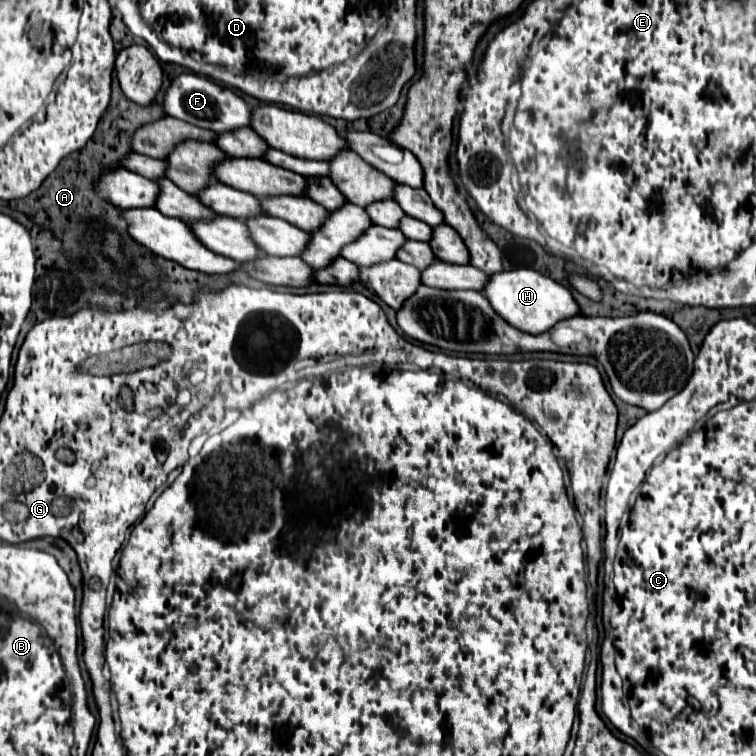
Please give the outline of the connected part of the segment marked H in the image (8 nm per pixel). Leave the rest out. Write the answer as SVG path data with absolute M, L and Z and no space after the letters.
M521 267L521 269L491 273L481 293L485 295L485 299L501 319L505 319L509 325L517 327L519 331L527 331L527 333L543 333L551 329L555 321L579 313L579 307L571 291L561 283L537 273L535 269Z

